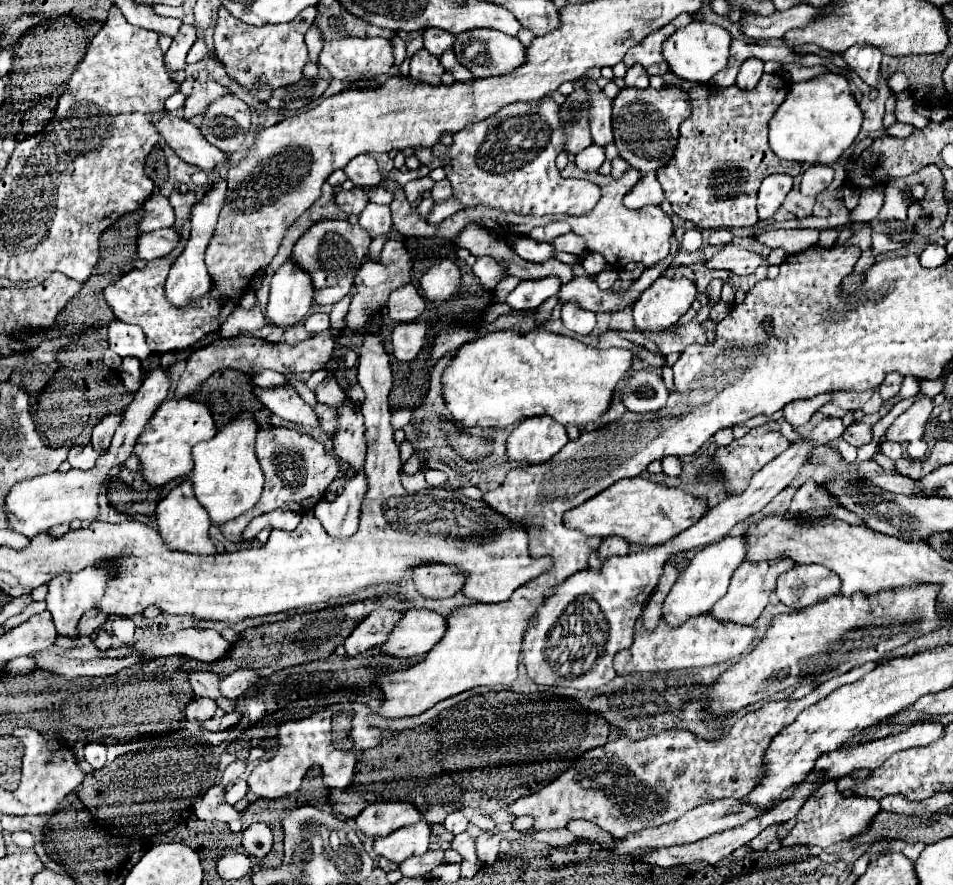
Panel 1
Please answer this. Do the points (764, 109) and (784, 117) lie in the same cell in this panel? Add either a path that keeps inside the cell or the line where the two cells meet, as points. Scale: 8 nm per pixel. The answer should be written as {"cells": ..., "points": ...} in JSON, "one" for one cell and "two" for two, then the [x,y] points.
{"cells":"two","points":[[791,83],[786,99],[784,99],[782,105],[778,107],[774,116],[770,119],[769,144],[772,151],[780,159],[803,163]]}

